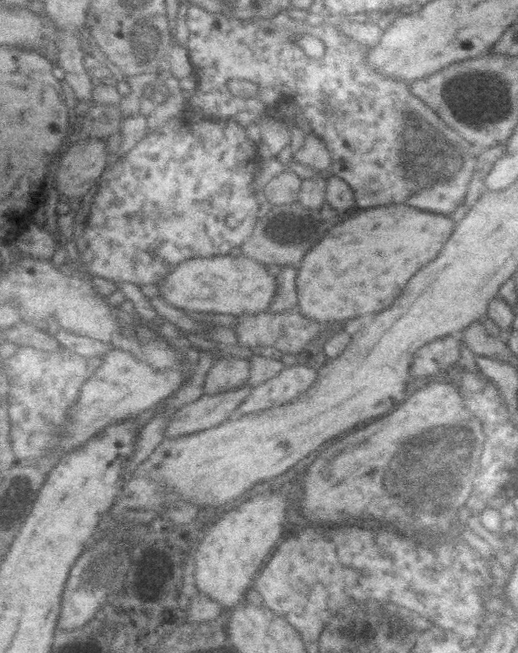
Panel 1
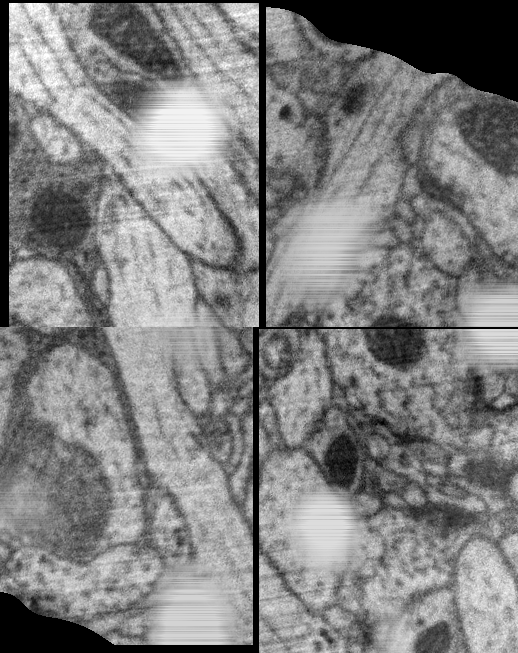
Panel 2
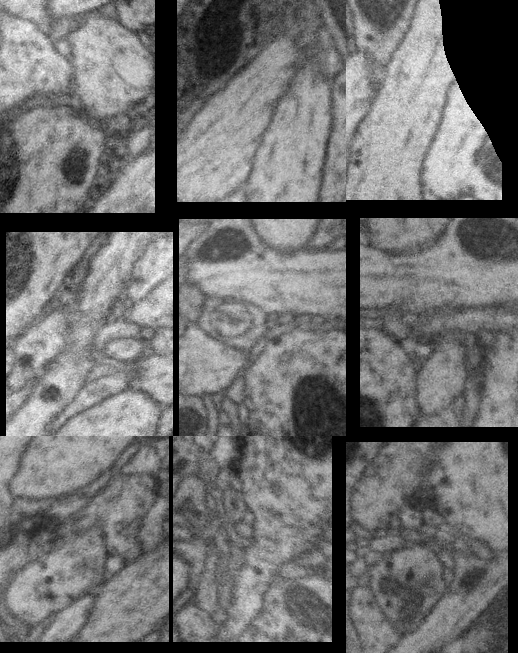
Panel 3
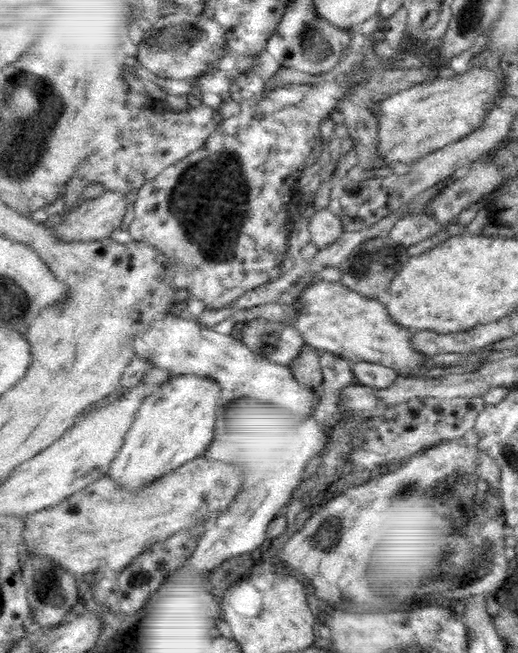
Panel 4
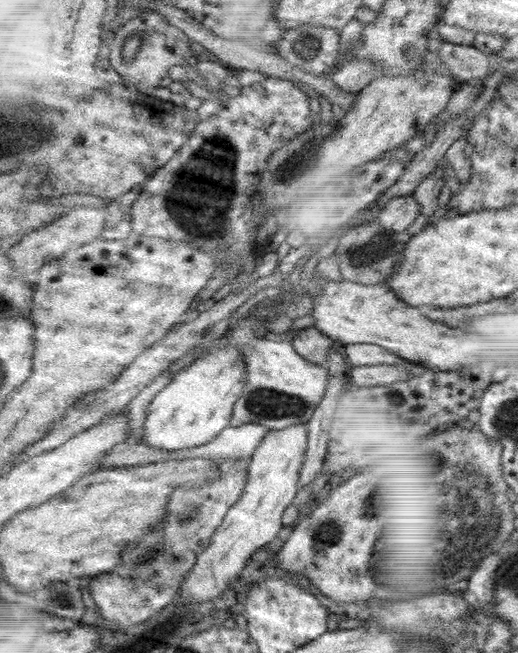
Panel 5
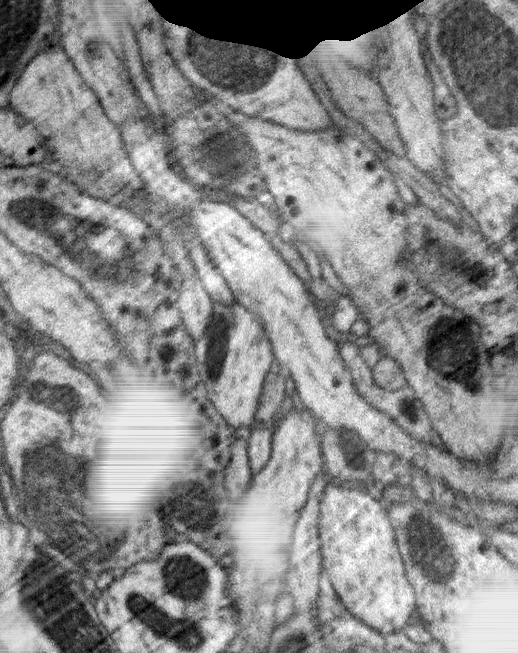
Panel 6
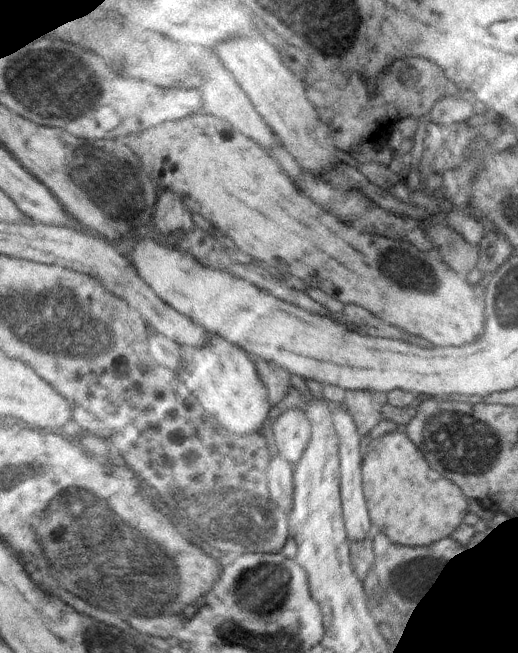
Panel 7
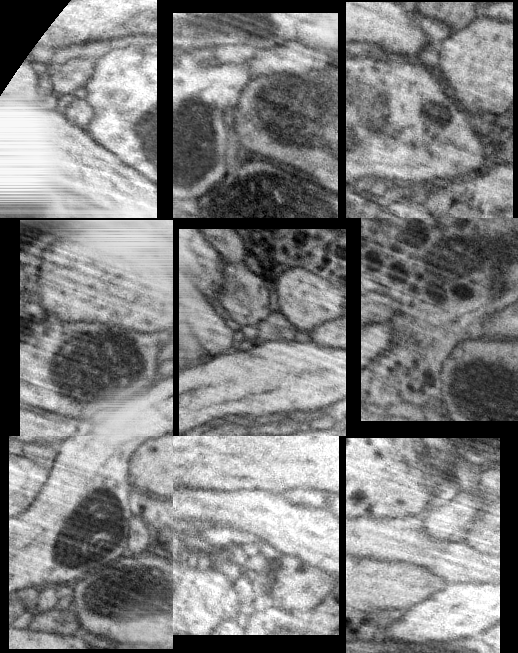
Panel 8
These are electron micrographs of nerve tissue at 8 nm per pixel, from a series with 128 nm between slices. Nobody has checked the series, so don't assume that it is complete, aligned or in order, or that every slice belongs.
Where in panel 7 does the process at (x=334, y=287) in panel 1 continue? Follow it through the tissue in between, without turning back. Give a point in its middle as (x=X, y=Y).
(x=415, y=508)

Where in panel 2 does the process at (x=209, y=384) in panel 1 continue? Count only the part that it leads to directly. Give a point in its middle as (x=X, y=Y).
(x=233, y=359)

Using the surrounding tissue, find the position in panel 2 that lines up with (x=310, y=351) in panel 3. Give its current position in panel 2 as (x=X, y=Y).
(x=344, y=308)

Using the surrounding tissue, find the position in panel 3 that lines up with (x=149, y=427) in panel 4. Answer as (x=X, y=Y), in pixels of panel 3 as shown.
(x=307, y=177)

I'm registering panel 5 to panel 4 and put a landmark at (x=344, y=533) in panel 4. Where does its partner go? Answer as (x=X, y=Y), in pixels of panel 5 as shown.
(x=350, y=517)

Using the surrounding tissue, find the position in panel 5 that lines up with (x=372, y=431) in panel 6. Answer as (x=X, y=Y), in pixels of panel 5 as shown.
(x=360, y=231)

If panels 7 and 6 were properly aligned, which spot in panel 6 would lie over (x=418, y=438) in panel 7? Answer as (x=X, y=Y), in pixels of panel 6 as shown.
(x=389, y=521)

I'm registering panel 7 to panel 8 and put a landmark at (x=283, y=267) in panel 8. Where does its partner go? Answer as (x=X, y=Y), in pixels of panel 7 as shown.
(x=246, y=446)

